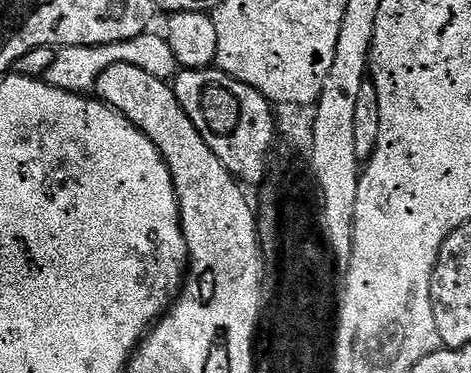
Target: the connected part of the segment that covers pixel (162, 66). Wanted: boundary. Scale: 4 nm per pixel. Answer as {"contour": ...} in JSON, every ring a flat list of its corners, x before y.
{"contour":[[144,34,116,44,98,44,97,46,73,46,72,48,60,47,54,53,55,61,47,68,45,79,48,84,57,86,63,90,77,92,80,94,90,93,91,87,99,79,106,77,112,68,119,64,128,64,129,66,141,66,146,72,154,76,161,77,162,80,170,81,171,76,181,72,181,65,174,54,174,50,164,37,151,36]]}

